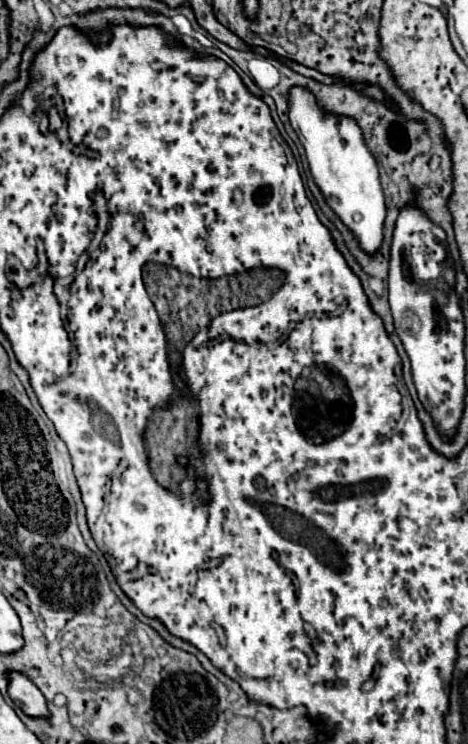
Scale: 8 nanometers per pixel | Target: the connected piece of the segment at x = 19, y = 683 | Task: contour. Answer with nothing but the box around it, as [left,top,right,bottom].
[8,672,50,718]

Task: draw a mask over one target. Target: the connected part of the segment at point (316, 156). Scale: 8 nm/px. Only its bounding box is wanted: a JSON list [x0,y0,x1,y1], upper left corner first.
[290,86,386,256]

